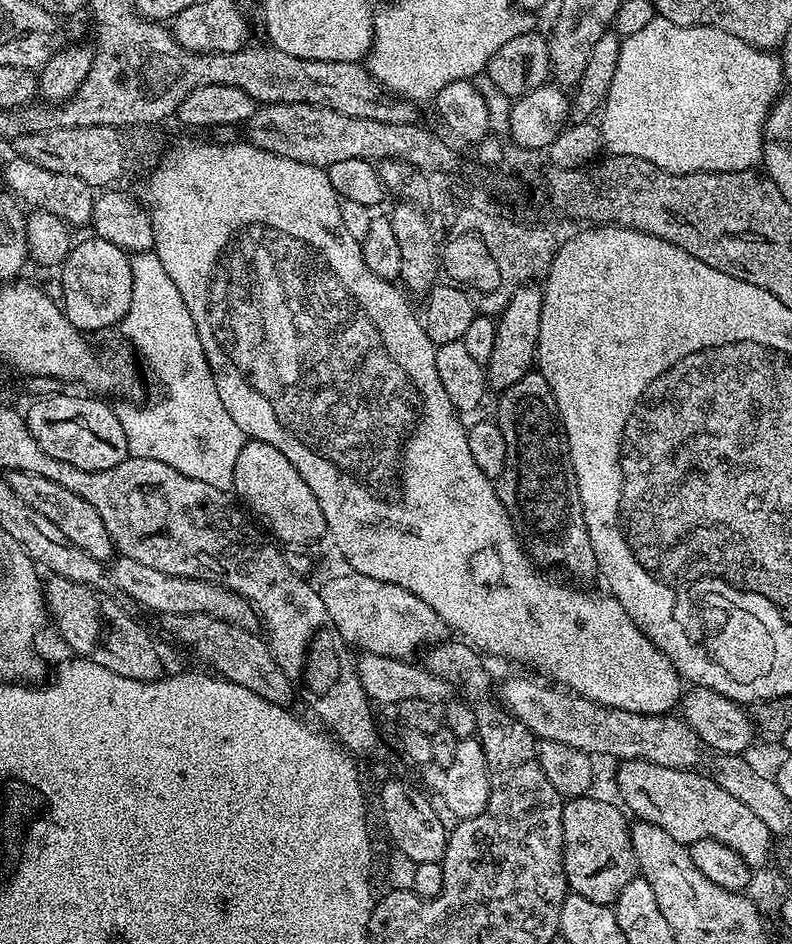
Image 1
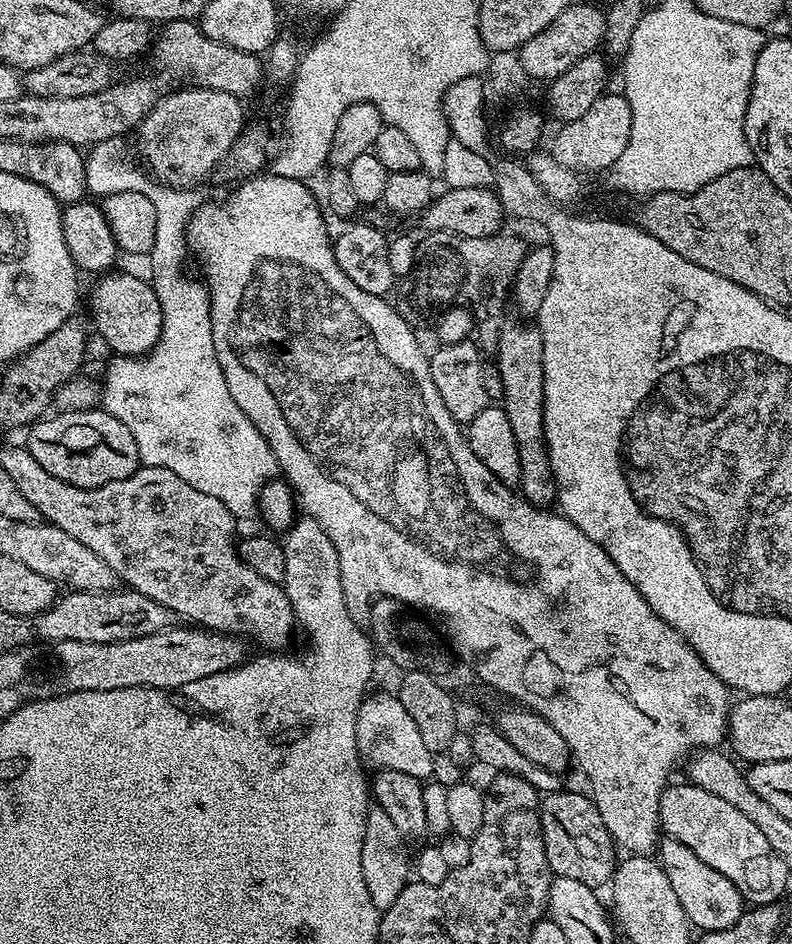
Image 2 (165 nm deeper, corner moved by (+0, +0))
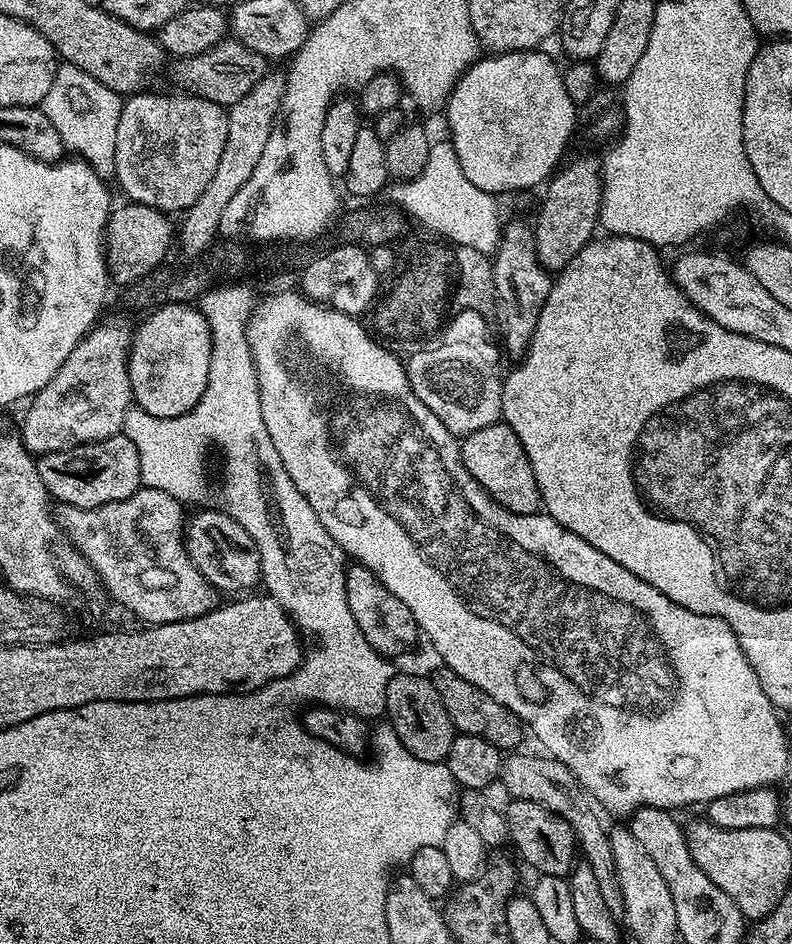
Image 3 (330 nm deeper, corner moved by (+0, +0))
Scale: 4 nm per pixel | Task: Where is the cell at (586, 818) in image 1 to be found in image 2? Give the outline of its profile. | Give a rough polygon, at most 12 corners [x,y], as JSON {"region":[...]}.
{"region":[[591,795],[540,802],[553,876],[603,889],[617,845]]}

